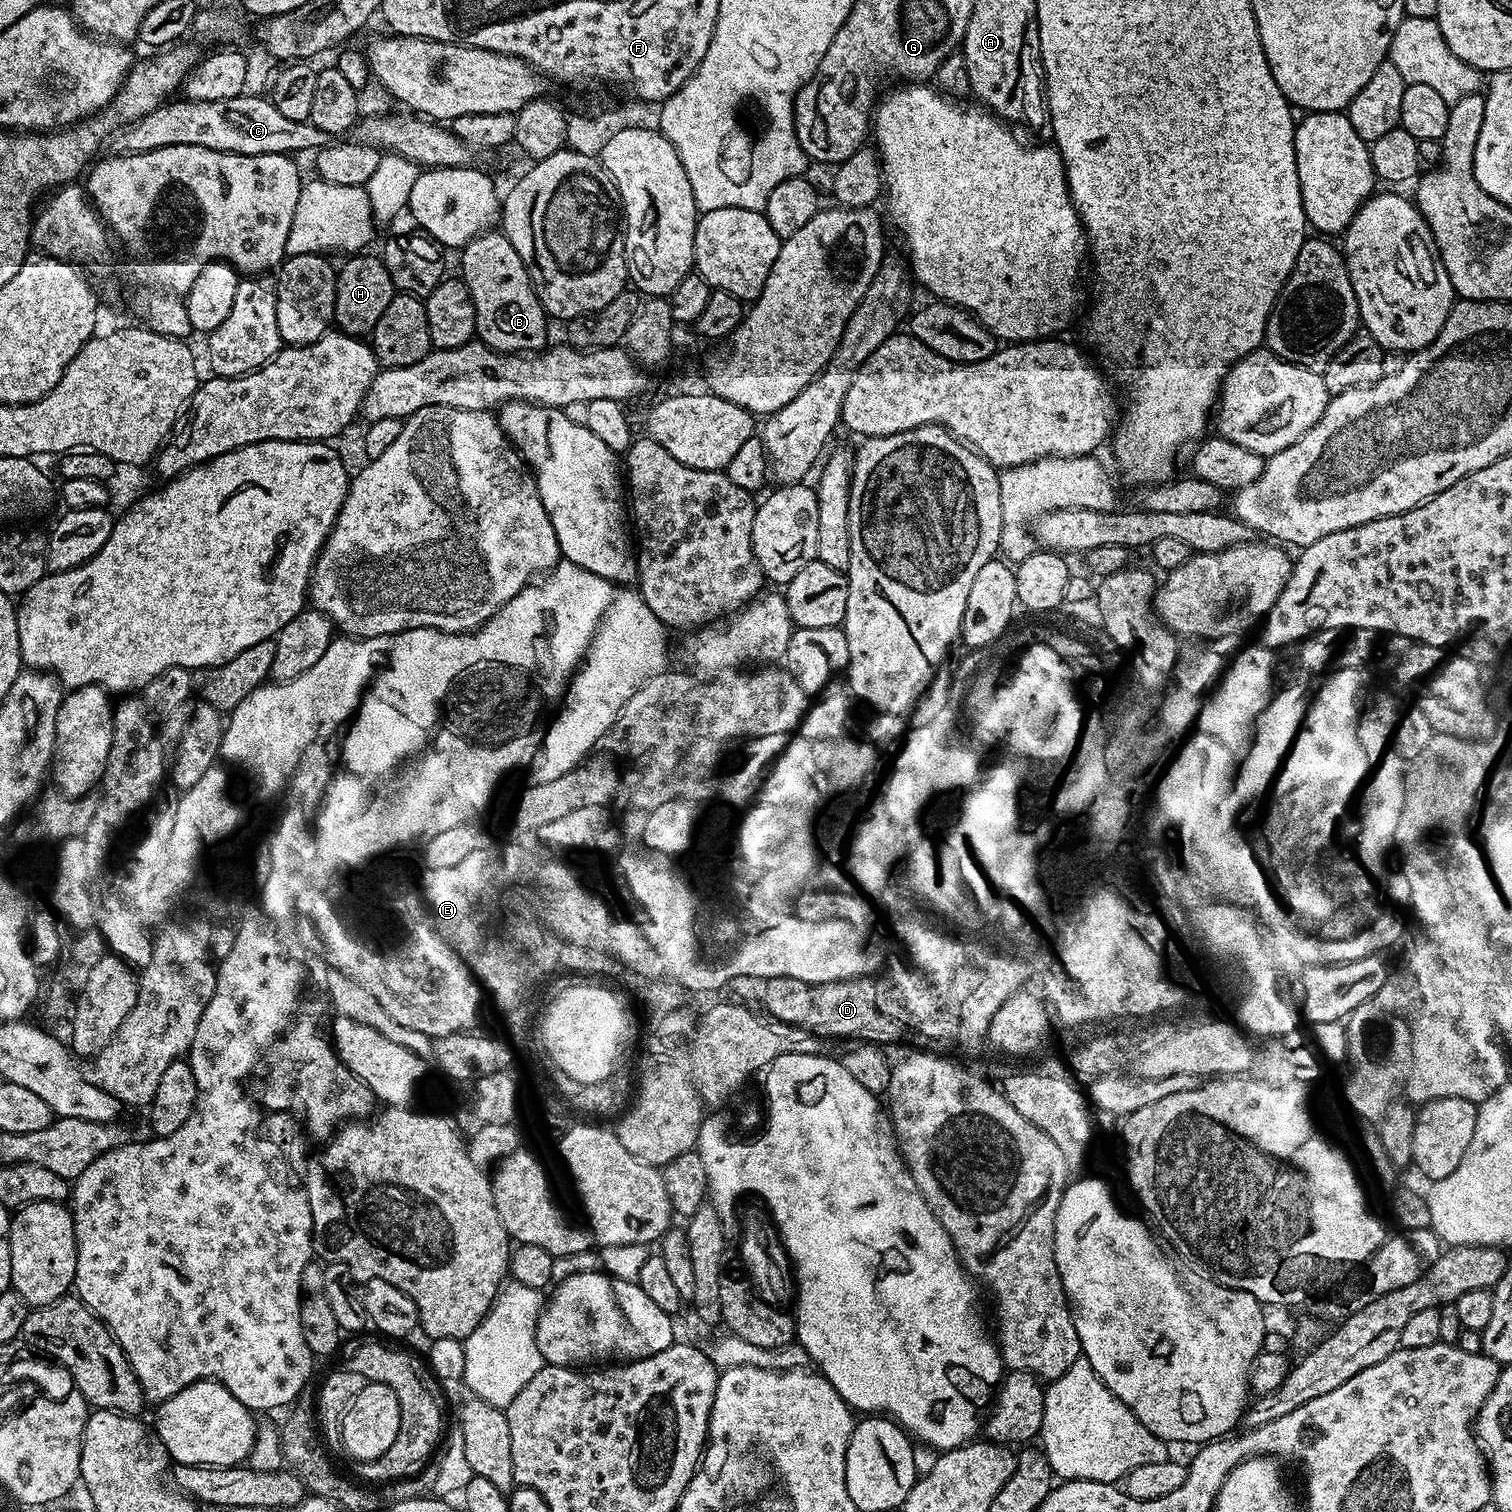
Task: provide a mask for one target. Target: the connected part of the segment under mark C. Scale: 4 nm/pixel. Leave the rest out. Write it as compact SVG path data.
M245 94L238 98L222 98L218 102L175 99L155 108L146 118L128 125L115 137L115 151L149 152L162 146L206 146L219 152L233 152L243 156L258 154L297 154L324 148L330 143L326 130L318 130L312 121L286 118L271 99Z

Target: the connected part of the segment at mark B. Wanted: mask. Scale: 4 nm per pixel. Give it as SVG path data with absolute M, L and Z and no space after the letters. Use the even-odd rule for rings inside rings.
M503 231L483 232L464 245L459 256L460 268L464 271L462 279L474 302L479 343L488 345L495 352L509 354L535 354L541 351L549 343L550 320L536 296L522 258L518 258L518 250L510 246Z

